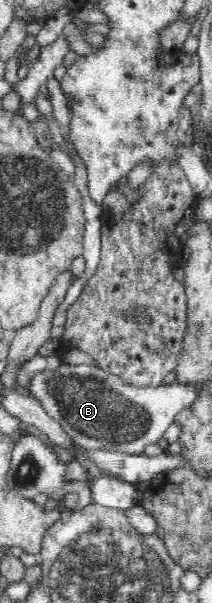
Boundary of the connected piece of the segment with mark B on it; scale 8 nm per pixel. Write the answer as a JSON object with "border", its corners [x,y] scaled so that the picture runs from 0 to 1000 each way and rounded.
{"border":[[[288,602],[264,614],[170,617],[132,642],[222,687],[278,700],[344,735],[392,746],[561,748],[608,755],[665,753],[693,738],[759,731],[830,685],[925,660],[925,648],[887,638],[637,642],[410,604]]]}

